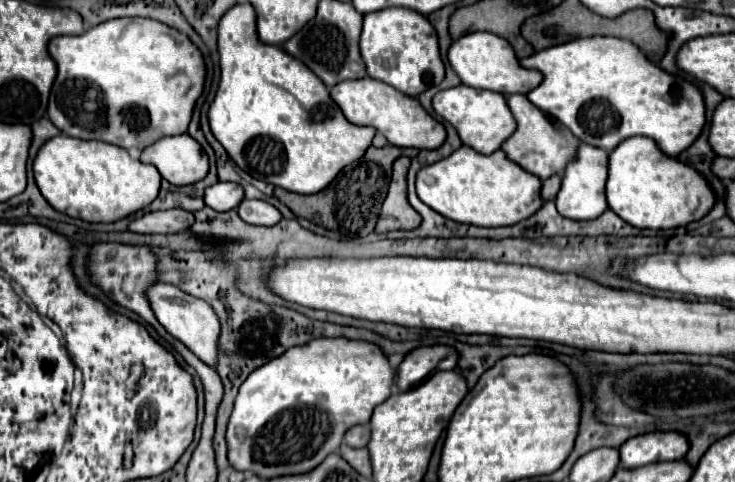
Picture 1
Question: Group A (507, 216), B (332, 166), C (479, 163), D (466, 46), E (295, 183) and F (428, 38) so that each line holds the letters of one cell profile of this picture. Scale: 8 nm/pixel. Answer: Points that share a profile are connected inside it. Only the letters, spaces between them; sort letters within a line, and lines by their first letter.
A C
B E
D
F

